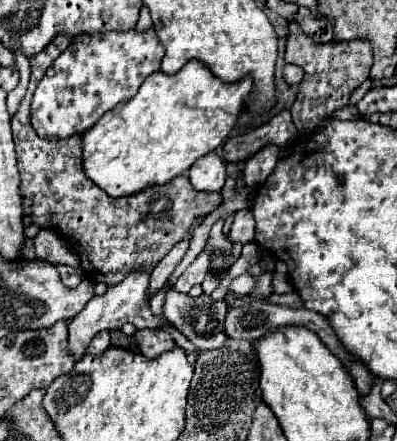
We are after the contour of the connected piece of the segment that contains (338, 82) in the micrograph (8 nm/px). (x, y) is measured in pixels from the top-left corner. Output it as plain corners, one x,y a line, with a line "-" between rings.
288,19
288,27
286,63
294,63
304,69
300,91
290,113
296,127
312,127
318,125
324,117
330,117
336,109
346,107
352,91
370,77
372,45
368,45
364,39
316,43
300,29
296,19

